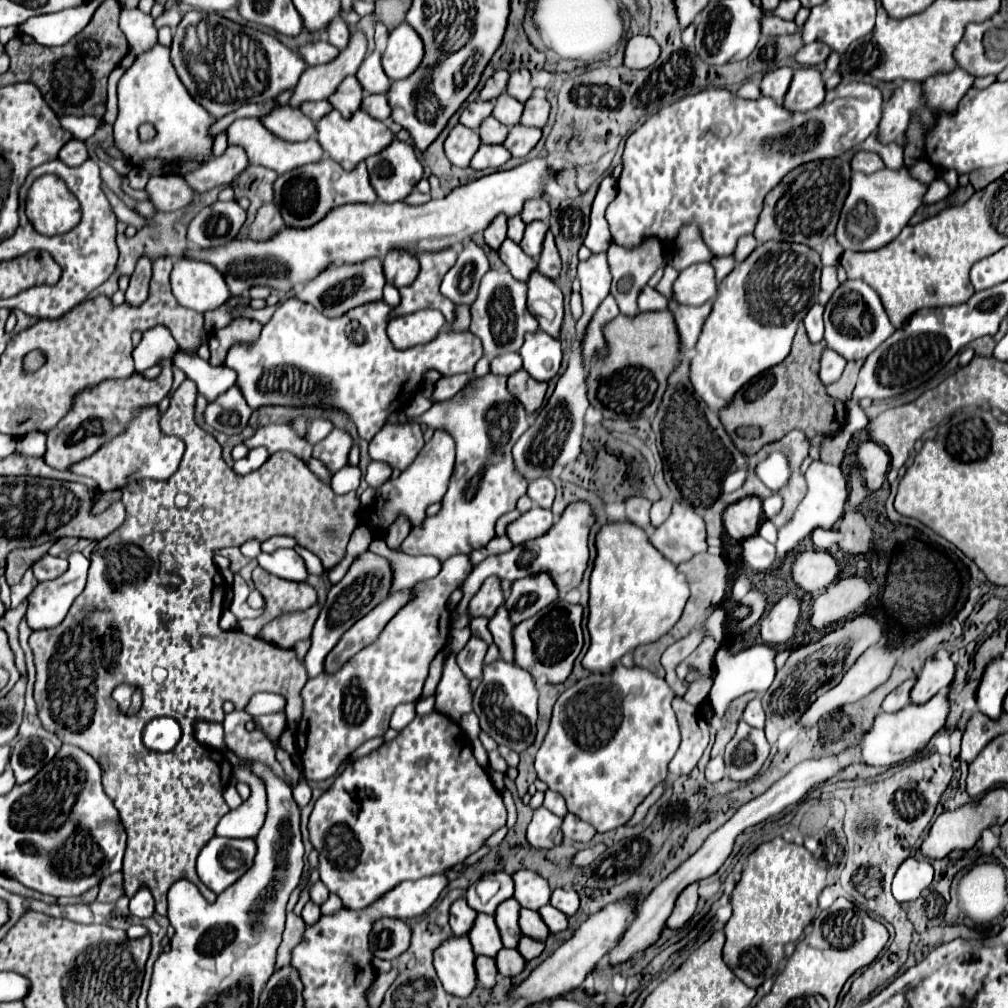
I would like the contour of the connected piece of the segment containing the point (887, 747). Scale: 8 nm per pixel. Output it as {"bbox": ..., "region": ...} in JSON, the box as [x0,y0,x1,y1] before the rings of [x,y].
{"bbox":[863,690,949,766],"region":[[[947,690],[937,692],[929,702],[925,704],[907,704],[899,712],[893,714],[879,714],[875,718],[875,728],[863,736],[863,762],[871,766],[893,766],[901,760],[907,760],[915,754],[919,754],[927,742],[933,738],[935,732],[939,732],[949,716],[949,694]]]}

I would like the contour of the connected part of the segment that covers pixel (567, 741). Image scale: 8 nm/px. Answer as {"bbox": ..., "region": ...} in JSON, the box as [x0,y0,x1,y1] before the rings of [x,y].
{"bbox":[535,666,679,832],"region":[[[615,666],[615,670],[611,674],[591,674],[583,680],[579,680],[575,686],[571,686],[569,690],[565,690],[559,700],[555,702],[555,708],[553,708],[553,718],[551,718],[551,724],[549,724],[549,732],[545,736],[545,742],[543,746],[539,748],[537,752],[537,758],[535,758],[535,770],[537,770],[537,778],[543,780],[549,790],[555,790],[559,792],[565,802],[567,802],[567,810],[571,814],[575,814],[577,818],[581,818],[583,822],[591,824],[597,832],[607,832],[607,830],[613,830],[613,828],[619,828],[619,826],[625,826],[635,808],[647,798],[647,794],[661,782],[667,778],[667,764],[671,760],[671,756],[677,752],[679,748],[679,726],[677,726],[677,718],[675,718],[675,712],[671,708],[671,700],[675,698],[673,690],[667,686],[667,682],[663,678],[657,678],[657,676],[651,676],[651,672],[643,672],[643,668],[625,668],[625,666]]]}

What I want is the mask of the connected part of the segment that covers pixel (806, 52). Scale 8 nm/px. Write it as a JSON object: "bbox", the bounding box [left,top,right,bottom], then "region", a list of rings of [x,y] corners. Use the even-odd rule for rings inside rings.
{"bbox":[793,42,831,66],"region":[[[811,42],[811,44],[805,44],[795,56],[793,60],[801,66],[817,66],[821,62],[827,60],[827,56],[831,54],[831,48],[823,42]]]}

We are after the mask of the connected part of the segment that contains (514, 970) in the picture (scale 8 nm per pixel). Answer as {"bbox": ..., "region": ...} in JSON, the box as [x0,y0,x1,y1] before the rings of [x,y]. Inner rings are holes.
{"bbox":[495,948,525,976],"region":[[[501,948],[495,956],[495,962],[497,962],[497,970],[503,974],[503,976],[517,976],[521,974],[523,966],[525,966],[525,960],[523,956],[519,956],[517,950],[511,950],[511,948]]]}

